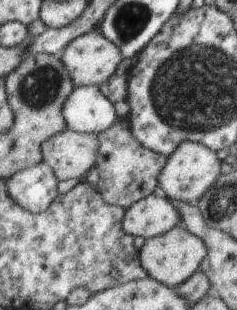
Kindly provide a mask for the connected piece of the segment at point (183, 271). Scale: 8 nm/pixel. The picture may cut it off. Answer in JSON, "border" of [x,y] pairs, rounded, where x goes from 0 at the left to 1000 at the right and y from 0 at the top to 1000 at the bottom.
{"border":[[[772,729],[734,732],[688,758],[612,771],[586,806],[591,855],[616,871],[616,887],[705,929],[785,913],[835,874],[865,829],[869,794]]]}

